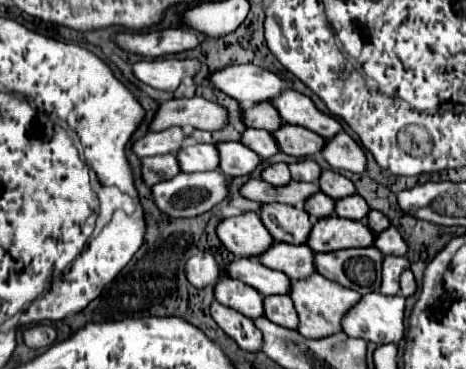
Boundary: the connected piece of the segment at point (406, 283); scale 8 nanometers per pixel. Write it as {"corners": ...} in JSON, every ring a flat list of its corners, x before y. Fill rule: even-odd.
{"corners":[[405,269,405,271,401,273,401,293,403,293,403,297,413,295,415,289,417,289,417,285,415,285,413,273,411,273,411,269]]}

